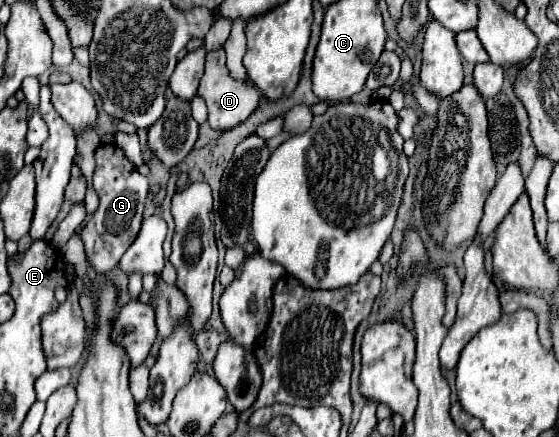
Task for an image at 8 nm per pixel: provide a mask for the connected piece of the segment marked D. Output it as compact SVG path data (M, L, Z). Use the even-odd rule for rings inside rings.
M217 49L217 51L209 51L205 57L205 73L201 77L197 95L207 103L209 109L209 125L217 131L227 131L233 129L235 125L239 125L241 121L245 121L257 107L261 95L257 93L255 87L251 87L249 83L241 83L235 81L227 67L225 67L225 51Z

